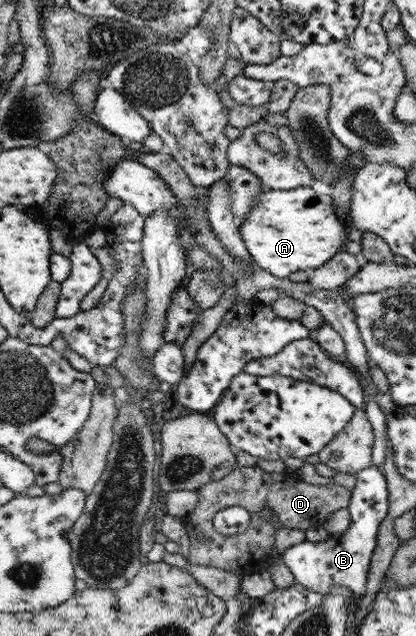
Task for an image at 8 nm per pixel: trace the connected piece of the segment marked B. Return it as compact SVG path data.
M371 463L369 467L356 473L356 485L352 490L350 504L347 507L351 516L349 529L345 529L345 533L333 535L327 541L312 542L305 539L304 542L287 548L281 554L281 561L291 570L296 583L307 589L325 594L335 584L349 586L351 597L349 597L349 605L347 605L347 614L349 614L350 620L353 620L356 609L359 607L359 600L367 586L371 558L377 547L378 529L389 509L387 502L385 472L379 466Z

